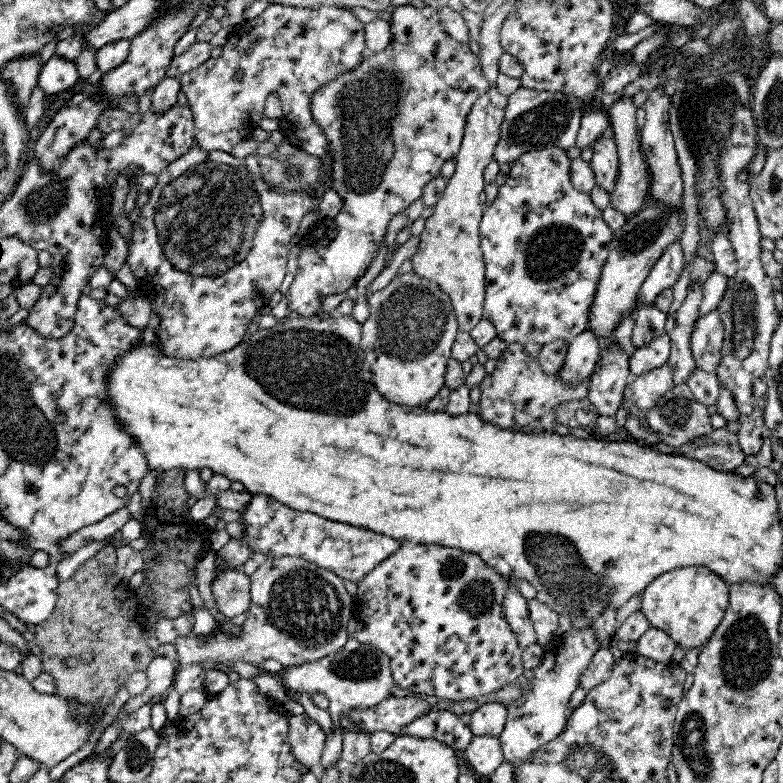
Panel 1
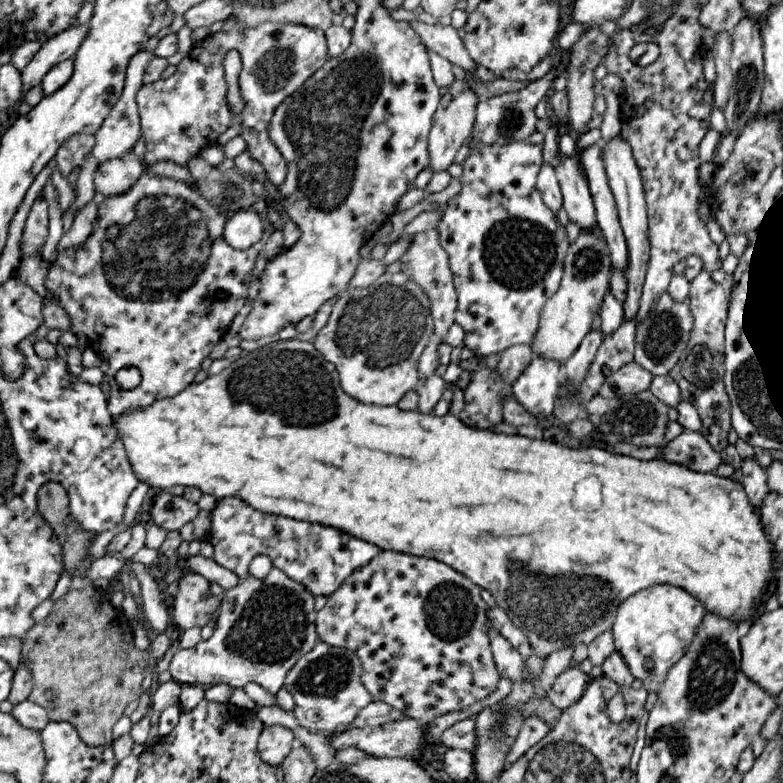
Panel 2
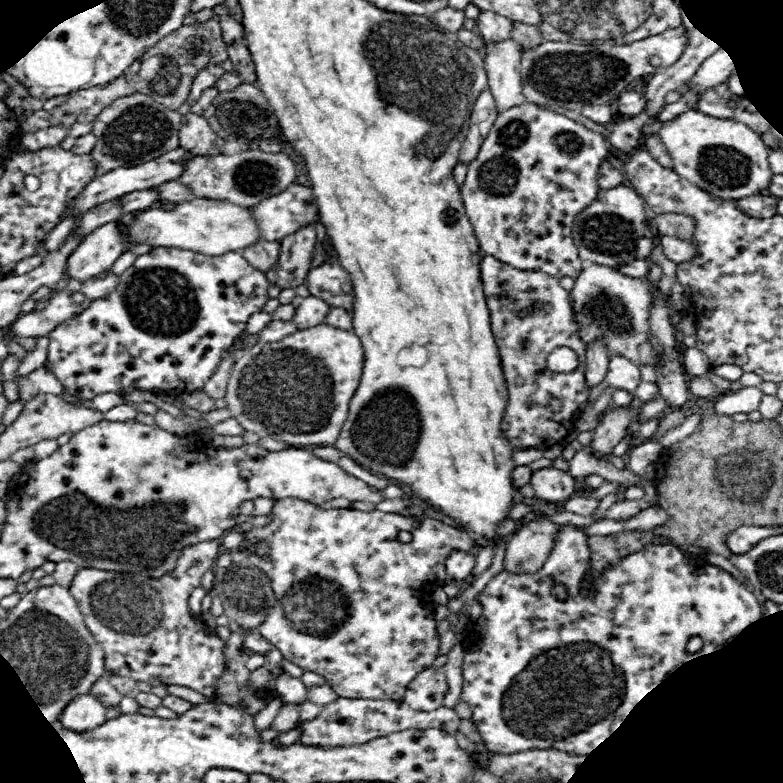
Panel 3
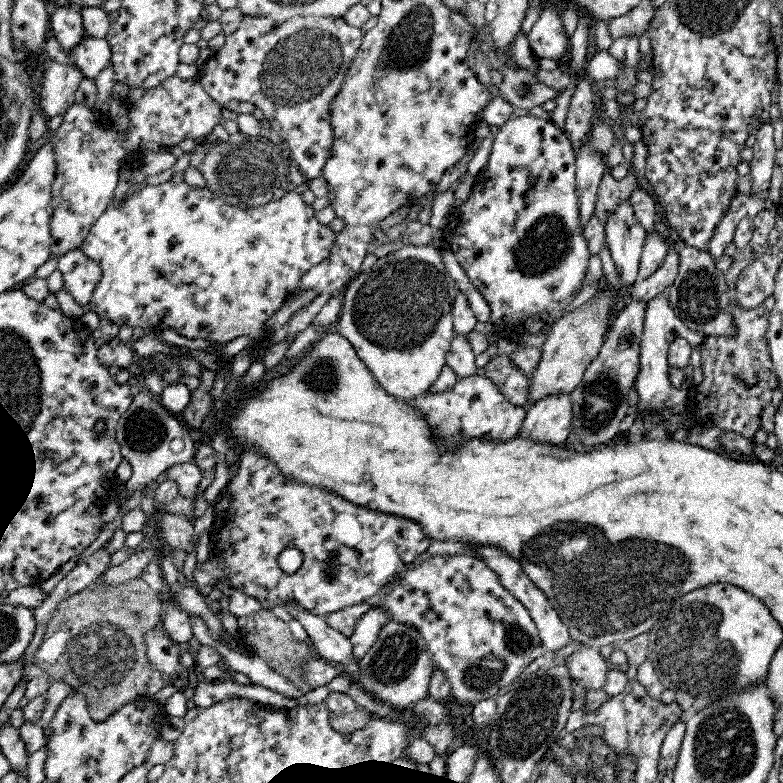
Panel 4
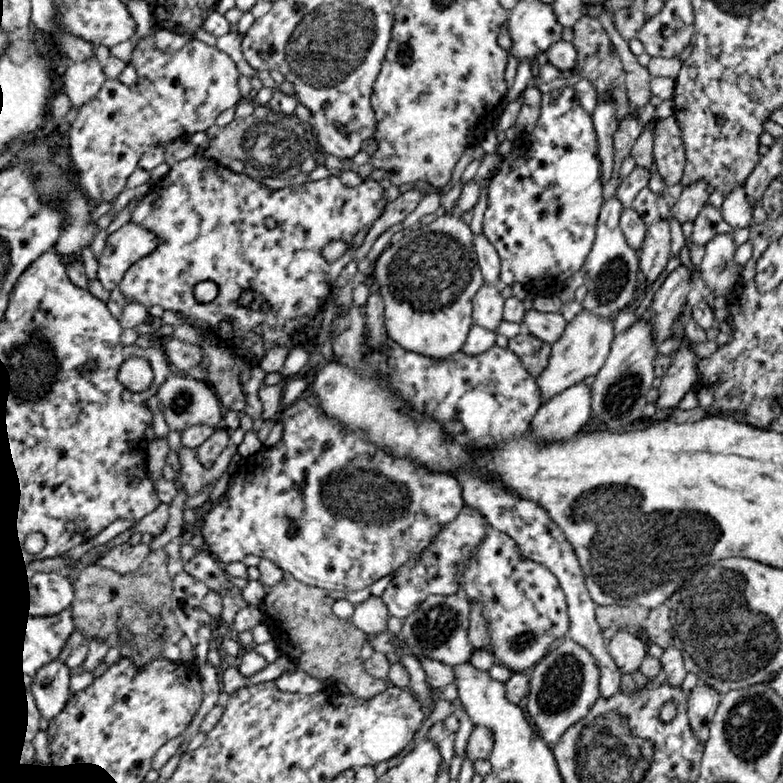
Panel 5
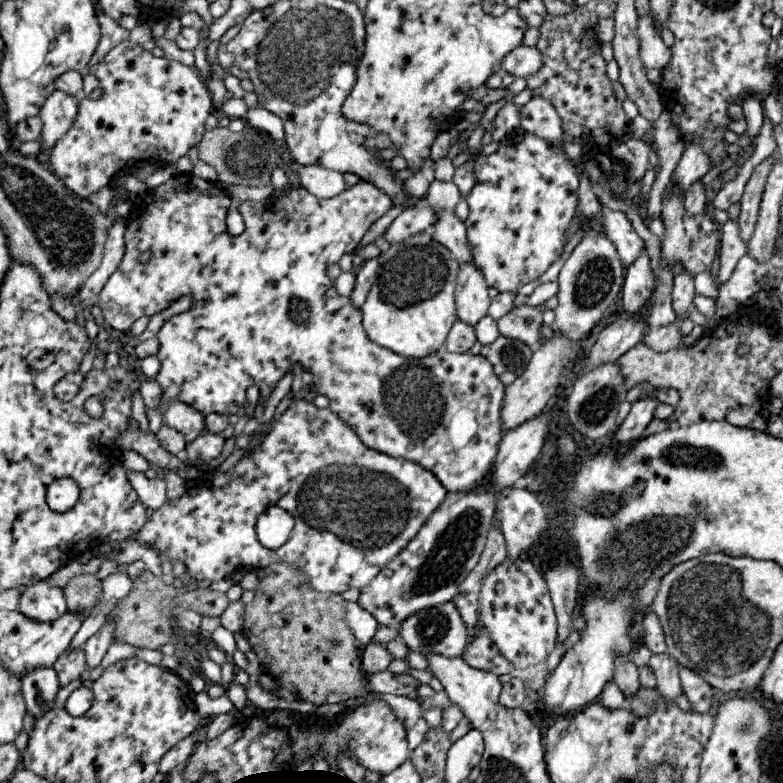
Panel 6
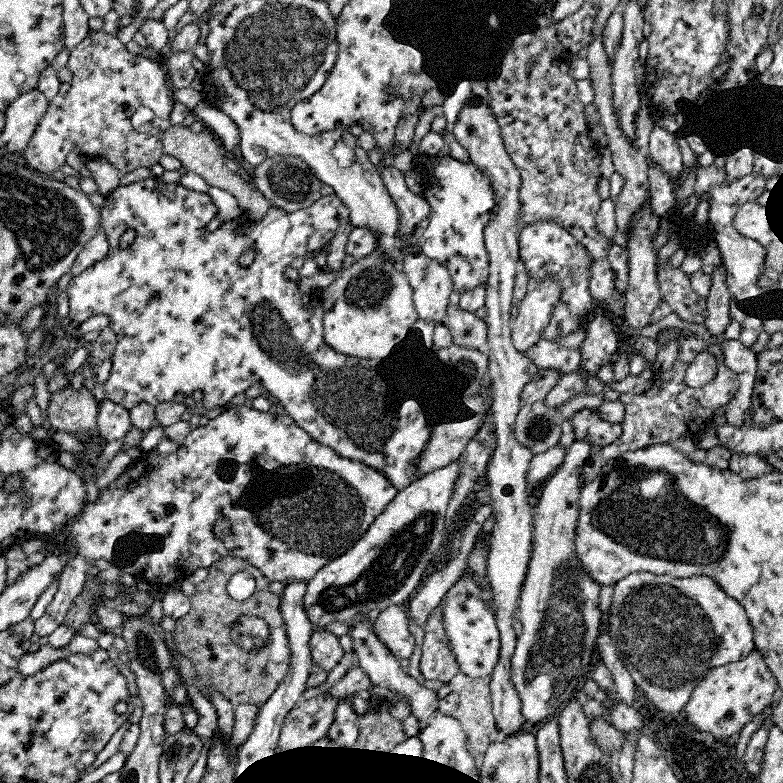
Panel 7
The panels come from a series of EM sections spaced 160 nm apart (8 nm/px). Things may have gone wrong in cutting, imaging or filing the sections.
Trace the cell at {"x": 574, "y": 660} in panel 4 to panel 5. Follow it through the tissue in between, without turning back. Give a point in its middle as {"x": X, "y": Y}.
{"x": 627, "y": 652}

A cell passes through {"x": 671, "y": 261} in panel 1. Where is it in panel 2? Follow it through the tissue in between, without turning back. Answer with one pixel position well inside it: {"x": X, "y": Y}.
{"x": 591, "y": 160}

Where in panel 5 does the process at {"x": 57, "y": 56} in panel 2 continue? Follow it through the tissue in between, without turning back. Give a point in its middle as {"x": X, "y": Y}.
{"x": 82, "y": 80}

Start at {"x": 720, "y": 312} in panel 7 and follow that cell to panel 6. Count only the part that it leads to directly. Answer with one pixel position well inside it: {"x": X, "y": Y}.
{"x": 760, "y": 247}

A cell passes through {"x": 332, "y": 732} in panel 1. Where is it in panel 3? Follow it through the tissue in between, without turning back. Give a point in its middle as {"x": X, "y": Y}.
{"x": 613, "y": 230}

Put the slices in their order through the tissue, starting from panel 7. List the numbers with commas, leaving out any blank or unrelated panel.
7, 6, 5, 4, 3, 2, 1

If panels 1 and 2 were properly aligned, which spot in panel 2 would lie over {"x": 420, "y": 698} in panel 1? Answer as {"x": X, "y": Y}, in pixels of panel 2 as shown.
{"x": 392, "y": 709}

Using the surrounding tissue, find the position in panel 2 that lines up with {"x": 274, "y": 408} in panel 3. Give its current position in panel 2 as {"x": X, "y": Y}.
{"x": 367, "y": 304}

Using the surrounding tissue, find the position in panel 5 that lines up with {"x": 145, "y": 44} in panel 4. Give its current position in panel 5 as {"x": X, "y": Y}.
{"x": 174, "y": 15}

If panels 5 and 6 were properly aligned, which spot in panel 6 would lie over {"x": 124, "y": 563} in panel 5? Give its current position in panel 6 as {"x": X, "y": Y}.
{"x": 112, "y": 578}

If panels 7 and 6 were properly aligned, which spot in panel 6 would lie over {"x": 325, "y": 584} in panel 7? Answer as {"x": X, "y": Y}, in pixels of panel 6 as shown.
{"x": 379, "y": 580}

